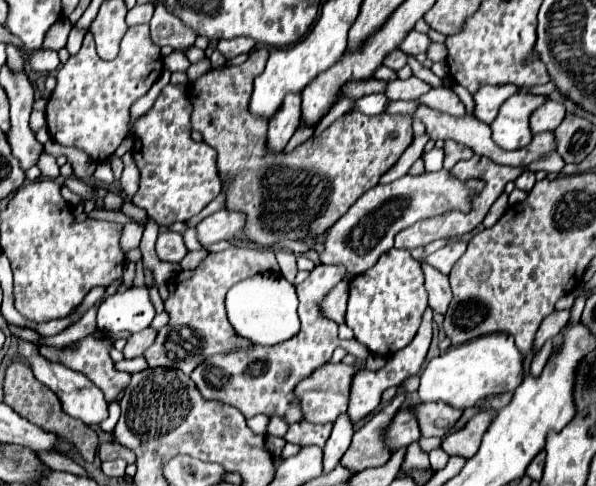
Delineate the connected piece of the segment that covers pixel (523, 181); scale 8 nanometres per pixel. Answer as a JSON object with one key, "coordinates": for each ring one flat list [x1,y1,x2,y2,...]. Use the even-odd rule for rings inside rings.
{"coordinates":[[524,170,518,178,516,178,516,188,520,188,520,190,530,190,532,186,534,186,534,182,536,182,536,178,534,178,534,172,530,172,530,170]]}

